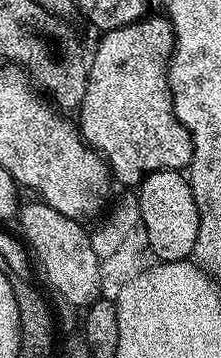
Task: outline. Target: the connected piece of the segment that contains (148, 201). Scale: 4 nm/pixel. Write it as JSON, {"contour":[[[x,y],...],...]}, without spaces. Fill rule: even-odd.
{"contour":[[[153,170],[151,174],[142,179],[136,195],[139,200],[140,215],[143,217],[145,228],[147,228],[149,253],[154,253],[158,262],[187,261],[193,255],[196,248],[196,236],[200,232],[198,205],[192,196],[189,177],[176,170]]]}

